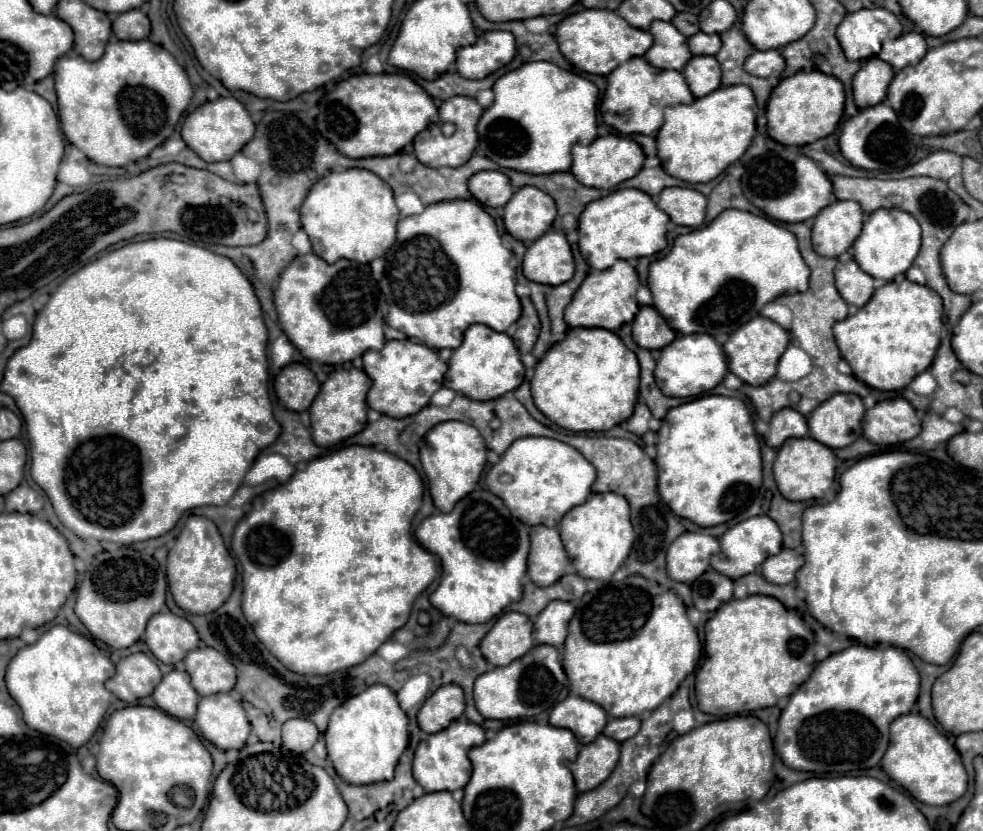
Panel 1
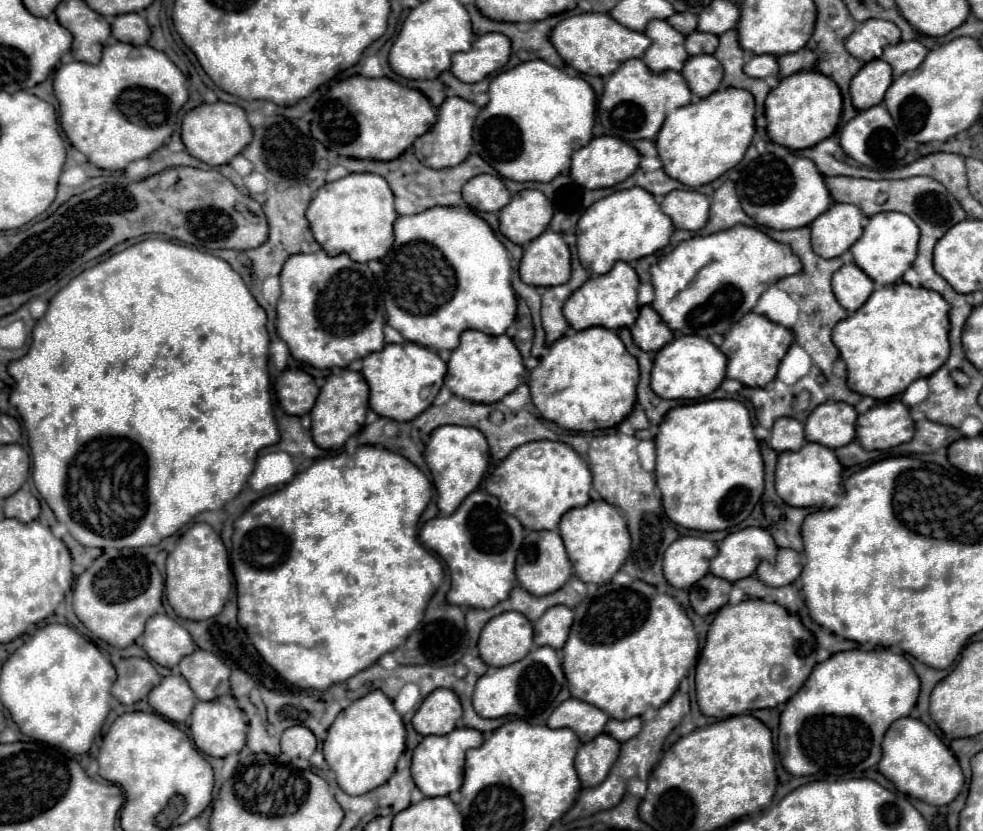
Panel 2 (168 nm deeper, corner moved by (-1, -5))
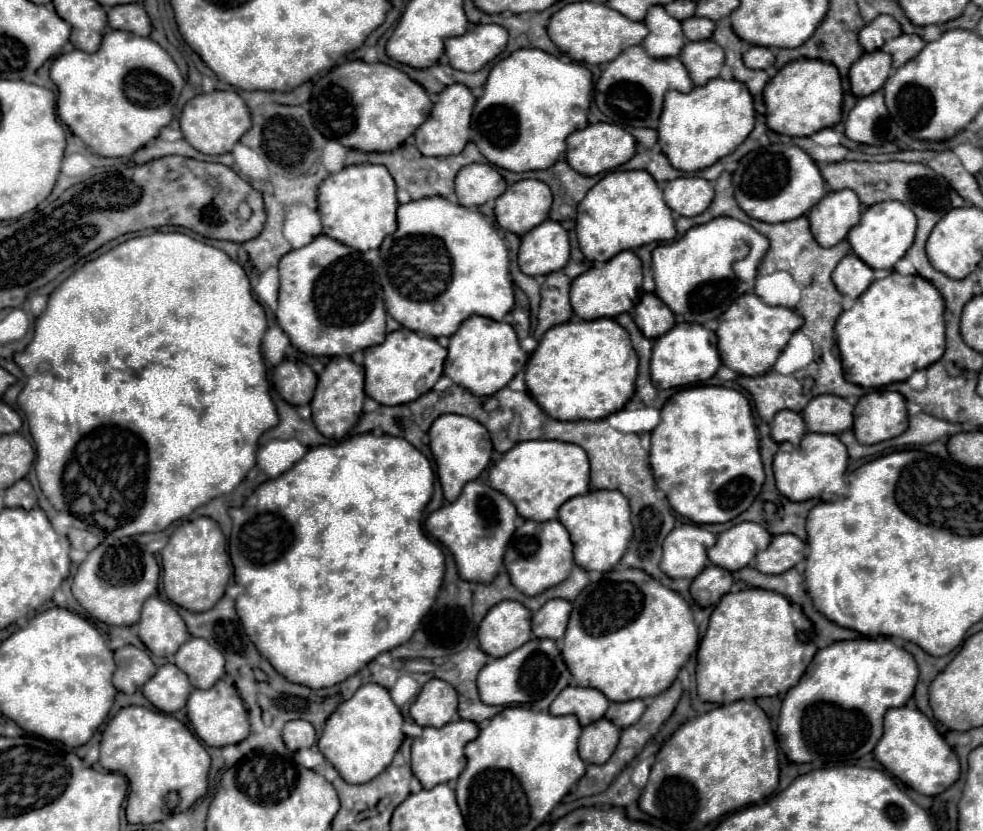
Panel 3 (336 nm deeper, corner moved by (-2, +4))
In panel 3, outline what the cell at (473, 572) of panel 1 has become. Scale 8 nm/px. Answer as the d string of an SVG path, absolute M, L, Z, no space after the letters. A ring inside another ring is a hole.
M470 481L454 503L446 503L430 513L426 519L426 531L452 551L462 579L490 583L502 567L504 549L516 529L516 517L518 513L514 505L502 497L502 493L480 481Z

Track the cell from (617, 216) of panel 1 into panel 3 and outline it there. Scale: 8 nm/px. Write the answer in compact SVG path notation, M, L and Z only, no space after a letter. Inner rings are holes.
M612 171L600 179L580 201L576 217L580 249L590 261L608 261L624 249L676 237L672 209L662 199L662 189L646 171Z

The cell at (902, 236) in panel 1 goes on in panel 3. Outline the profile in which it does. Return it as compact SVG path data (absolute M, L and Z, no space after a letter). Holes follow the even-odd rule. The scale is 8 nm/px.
M882 201L866 209L858 227L850 229L848 243L852 245L854 255L860 257L868 267L892 269L894 263L902 259L904 253L910 249L914 241L914 233L916 233L916 215L900 201Z

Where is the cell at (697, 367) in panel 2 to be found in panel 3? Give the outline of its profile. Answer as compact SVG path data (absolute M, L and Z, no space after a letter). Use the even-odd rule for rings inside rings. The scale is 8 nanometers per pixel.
M698 323L674 325L674 329L670 329L668 333L664 333L654 341L652 363L650 363L654 385L658 385L658 389L672 389L672 387L688 387L688 385L698 385L702 381L708 381L722 365L716 343L718 339L714 337L714 331Z

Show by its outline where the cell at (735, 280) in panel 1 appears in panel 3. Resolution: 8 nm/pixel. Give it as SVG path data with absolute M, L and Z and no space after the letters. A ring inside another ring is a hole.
M716 217L714 221L696 225L690 231L686 231L680 239L662 243L652 251L654 293L676 315L682 315L690 323L706 323L710 319L718 319L730 307L730 301L736 301L742 293L750 293L754 289L758 261L762 261L768 247L770 247L768 239L762 233L758 233L754 227L732 217Z

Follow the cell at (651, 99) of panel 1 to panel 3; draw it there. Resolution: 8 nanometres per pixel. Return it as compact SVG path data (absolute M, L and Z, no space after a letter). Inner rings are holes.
M634 45L622 51L614 61L606 65L594 87L594 101L598 109L616 125L656 129L662 111L664 93L670 89L688 93L692 87L694 85L690 81L690 75L686 73L686 67L680 63L680 59L676 57L654 59L646 55L642 45Z

